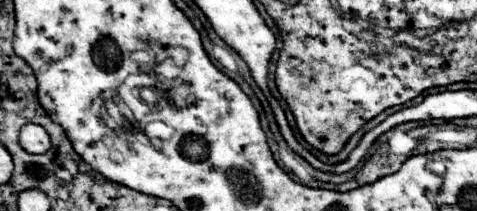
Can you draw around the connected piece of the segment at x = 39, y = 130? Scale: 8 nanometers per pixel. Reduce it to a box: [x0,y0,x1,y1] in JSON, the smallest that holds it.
[20,123,50,153]

